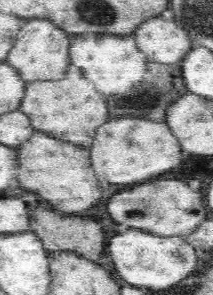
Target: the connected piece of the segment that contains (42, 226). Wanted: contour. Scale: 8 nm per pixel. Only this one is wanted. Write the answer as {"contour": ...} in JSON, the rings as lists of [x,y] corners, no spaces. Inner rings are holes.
{"contour":[[[37,208],[31,212],[31,230],[39,234],[43,240],[44,250],[61,252],[67,250],[87,260],[99,258],[105,248],[105,232],[103,228],[79,216],[61,216],[51,210]]]}

